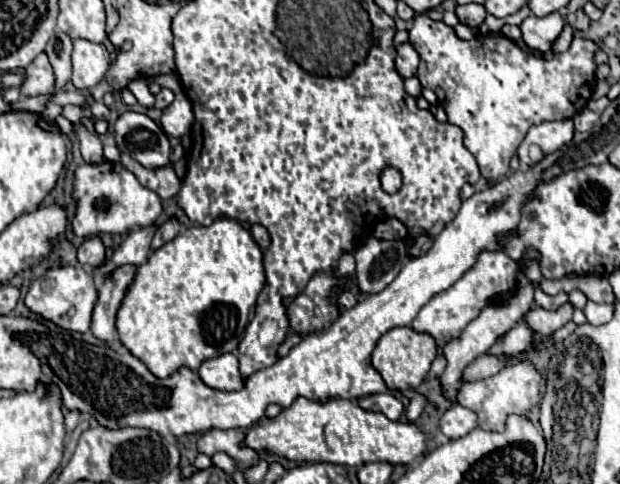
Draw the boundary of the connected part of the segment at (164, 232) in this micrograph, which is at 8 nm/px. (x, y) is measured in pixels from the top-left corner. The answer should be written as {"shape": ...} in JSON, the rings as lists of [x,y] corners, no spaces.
{"shape":[[[175,218],[163,222],[163,224],[159,226],[159,230],[155,232],[155,238],[153,238],[153,242],[151,242],[151,250],[157,250],[157,248],[161,248],[165,242],[173,240],[173,238],[179,234],[179,228],[181,228],[181,226],[179,226],[179,222],[177,222]]]}

